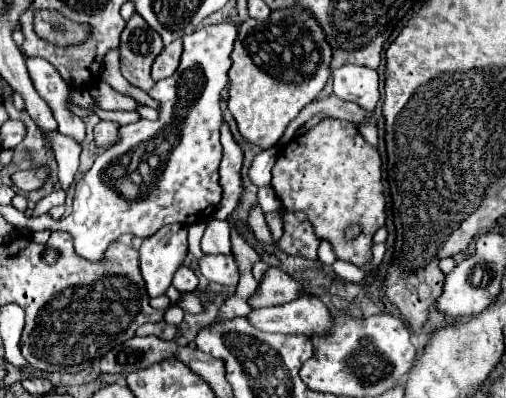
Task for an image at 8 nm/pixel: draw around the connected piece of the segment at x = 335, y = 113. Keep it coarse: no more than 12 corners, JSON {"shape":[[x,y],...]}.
{"shape":[[336,99],[310,101],[288,125],[280,143],[288,143],[296,129],[314,115],[330,119],[366,121],[366,111],[356,103]]}

